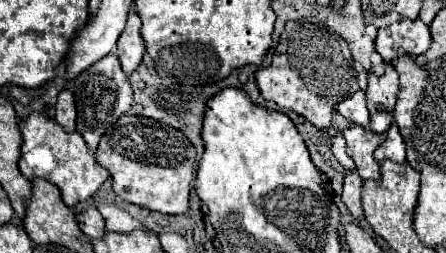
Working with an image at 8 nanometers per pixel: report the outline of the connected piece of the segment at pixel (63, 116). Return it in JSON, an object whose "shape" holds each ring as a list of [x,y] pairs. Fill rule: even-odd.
{"shape":[[[63,89],[57,97],[57,115],[55,121],[63,125],[69,133],[75,131],[75,119],[77,119],[77,109],[75,109],[75,99],[69,89]]]}

